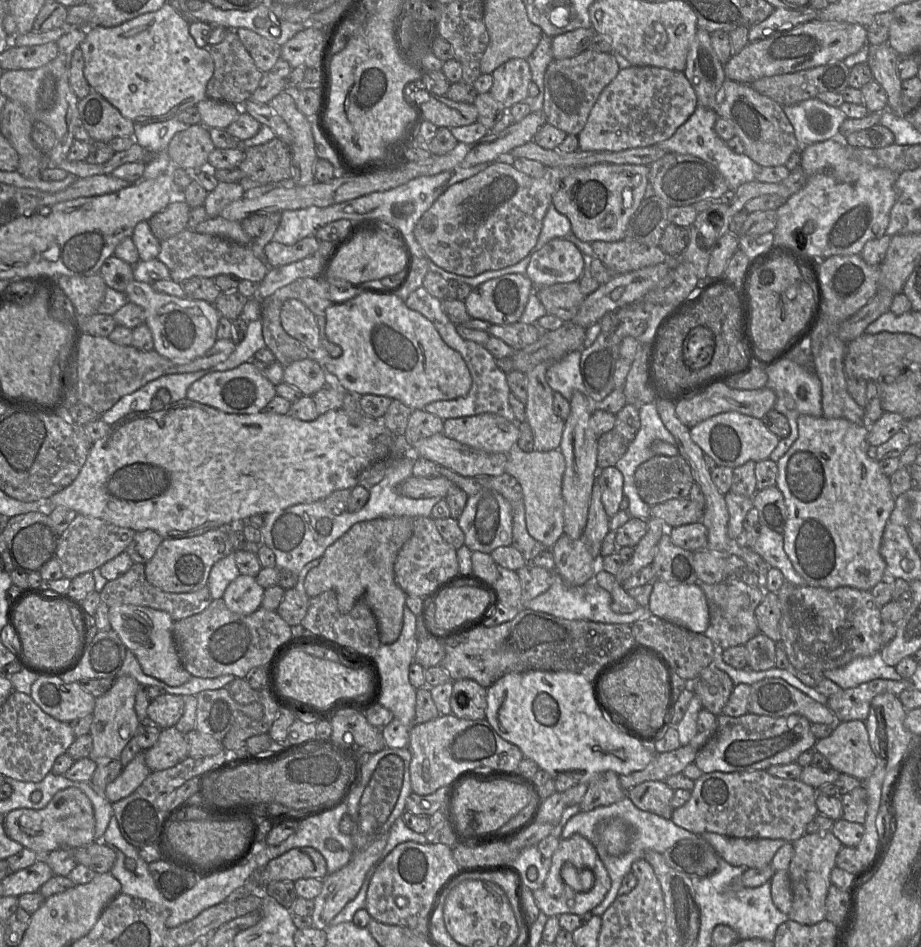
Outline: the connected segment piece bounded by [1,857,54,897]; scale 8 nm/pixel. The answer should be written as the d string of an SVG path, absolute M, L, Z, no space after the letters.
M41 857L31 866L13 872L1 881L3 896L19 897L22 894L38 892L53 875L52 869Z

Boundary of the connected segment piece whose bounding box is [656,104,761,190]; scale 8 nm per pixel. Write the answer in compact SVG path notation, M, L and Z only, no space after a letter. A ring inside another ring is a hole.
M698 104L693 114L677 128L670 138L656 145L667 153L689 154L712 164L722 174L730 190L736 190L740 185L754 181L761 166L744 153L733 152L727 143L716 134L714 124L717 117L713 109Z

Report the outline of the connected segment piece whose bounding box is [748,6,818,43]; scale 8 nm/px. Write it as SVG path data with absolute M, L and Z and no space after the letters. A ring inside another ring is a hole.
M808 6L803 10L775 8L771 15L759 24L748 28L749 43L757 42L781 31L817 20L818 9Z

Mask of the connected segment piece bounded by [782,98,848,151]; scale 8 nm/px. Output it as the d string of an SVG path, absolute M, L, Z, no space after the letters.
M817 98L782 107L793 126L798 151L817 142L841 138L840 127L848 118L839 108Z

